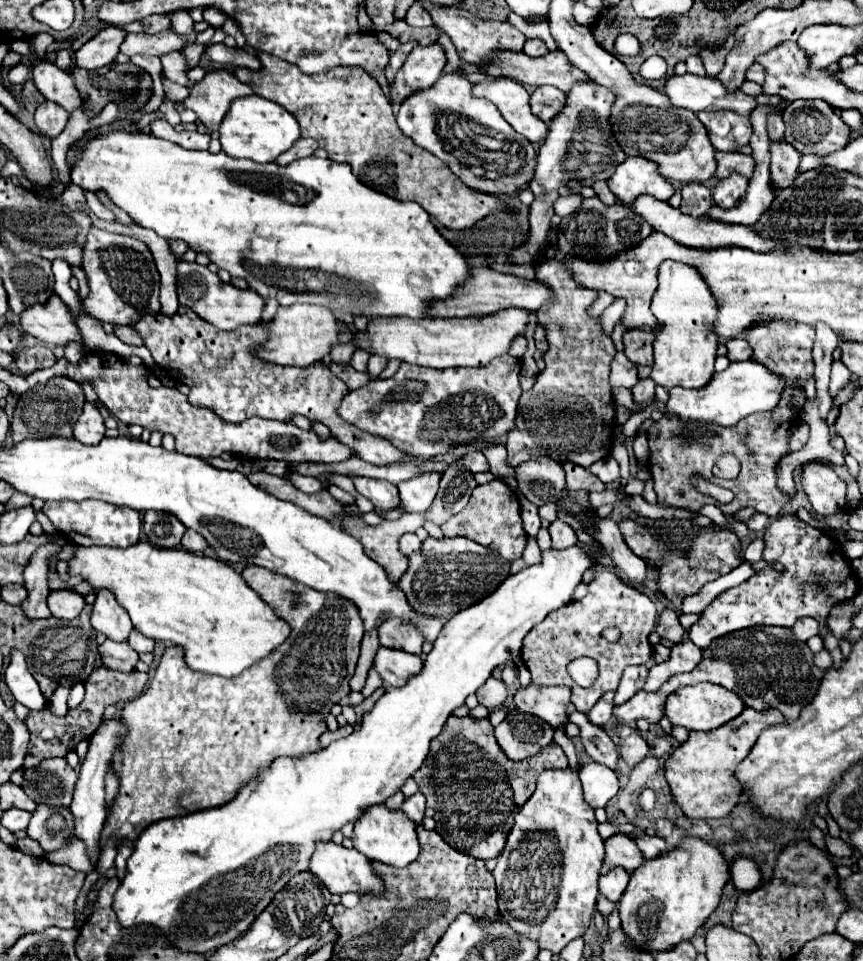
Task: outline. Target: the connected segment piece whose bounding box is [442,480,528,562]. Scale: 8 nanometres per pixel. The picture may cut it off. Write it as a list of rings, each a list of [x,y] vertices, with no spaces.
[[[492,480],[488,484],[476,486],[470,496],[468,506],[450,518],[442,526],[442,532],[444,532],[444,536],[466,536],[466,538],[498,552],[508,562],[518,560],[522,556],[522,550],[528,540],[528,534],[522,528],[518,498],[510,490],[510,486],[502,480]]]

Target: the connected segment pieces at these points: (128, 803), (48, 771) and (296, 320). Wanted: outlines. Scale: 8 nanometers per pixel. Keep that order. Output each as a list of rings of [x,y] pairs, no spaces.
[[[296,584],[296,592],[290,592],[290,600],[268,602],[268,604],[276,610],[276,614],[280,614],[280,618],[284,618],[292,626],[292,634],[268,658],[256,662],[256,666],[252,666],[252,670],[244,670],[244,674],[240,674],[236,678],[216,678],[216,676],[210,676],[210,674],[200,674],[200,672],[196,672],[196,670],[192,670],[184,664],[184,652],[178,646],[166,648],[162,658],[160,658],[160,664],[156,668],[156,674],[150,682],[150,688],[142,696],[138,696],[136,700],[132,700],[124,706],[122,720],[128,726],[128,734],[122,740],[118,754],[114,756],[114,776],[118,778],[120,788],[118,788],[118,794],[114,798],[114,804],[108,810],[108,818],[106,818],[106,824],[104,824],[104,830],[102,830],[102,838],[100,838],[100,850],[106,846],[106,842],[110,838],[116,838],[118,842],[120,840],[132,840],[134,842],[142,834],[142,830],[146,830],[156,820],[186,816],[186,814],[196,812],[196,810],[226,804],[228,800],[232,800],[232,796],[236,794],[236,790],[242,782],[252,778],[252,774],[258,768],[268,766],[276,756],[296,756],[296,754],[316,752],[318,750],[318,738],[320,738],[320,734],[324,734],[328,730],[326,722],[324,722],[324,716],[330,712],[330,708],[334,704],[338,704],[342,698],[346,698],[350,694],[348,682],[354,674],[356,660],[360,656],[360,640],[364,636],[362,618],[358,616],[358,610],[352,604],[348,604],[346,600],[336,598],[336,594],[320,594],[316,590],[308,590],[308,586],[300,586],[300,584]]]
[[[48,758],[40,762],[40,766],[24,770],[22,788],[36,802],[46,802],[52,808],[58,808],[70,806],[76,780],[78,774],[64,758]]]
[[[294,304],[294,306],[280,306],[274,320],[268,324],[268,332],[270,338],[268,342],[264,342],[256,354],[260,354],[260,358],[272,362],[272,364],[280,364],[280,366],[310,366],[318,360],[322,360],[324,356],[328,356],[328,352],[332,350],[332,346],[340,344],[340,334],[350,332],[344,324],[340,324],[332,310],[324,308],[324,306],[312,306],[312,304]]]

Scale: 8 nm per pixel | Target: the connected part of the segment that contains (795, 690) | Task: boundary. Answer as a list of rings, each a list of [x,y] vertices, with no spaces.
[[[754,626],[746,630],[738,630],[726,636],[716,638],[704,652],[702,662],[696,666],[690,674],[676,674],[658,692],[646,694],[640,690],[640,694],[632,696],[622,706],[616,706],[612,716],[614,720],[622,722],[634,722],[638,718],[648,718],[650,724],[658,722],[662,716],[664,700],[670,692],[674,692],[680,686],[686,684],[698,684],[698,682],[712,682],[720,684],[726,690],[732,690],[740,696],[740,700],[754,708],[754,710],[768,710],[768,708],[780,708],[780,712],[788,720],[796,720],[800,714],[800,706],[808,704],[812,696],[816,694],[822,678],[822,670],[812,662],[812,652],[806,646],[806,642],[800,642],[794,638],[790,628],[776,628],[776,626]]]

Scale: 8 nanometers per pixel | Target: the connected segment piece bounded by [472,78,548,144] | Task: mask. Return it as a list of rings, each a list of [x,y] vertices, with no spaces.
[[[500,78],[496,82],[482,82],[474,86],[474,96],[484,96],[504,116],[504,120],[528,142],[540,144],[548,136],[548,124],[530,112],[530,94],[526,88],[510,78]]]

